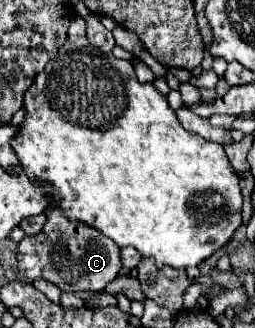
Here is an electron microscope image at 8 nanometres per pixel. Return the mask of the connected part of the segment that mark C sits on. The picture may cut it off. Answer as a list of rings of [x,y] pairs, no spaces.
[[[56,208],[46,210],[46,224],[42,232],[24,236],[18,242],[16,260],[18,272],[22,272],[26,278],[44,278],[60,286],[64,292],[104,290],[104,286],[114,280],[122,268],[120,246],[112,244],[112,240],[108,240],[108,236],[102,232],[96,232],[96,228],[68,220],[64,212],[56,212]]]

